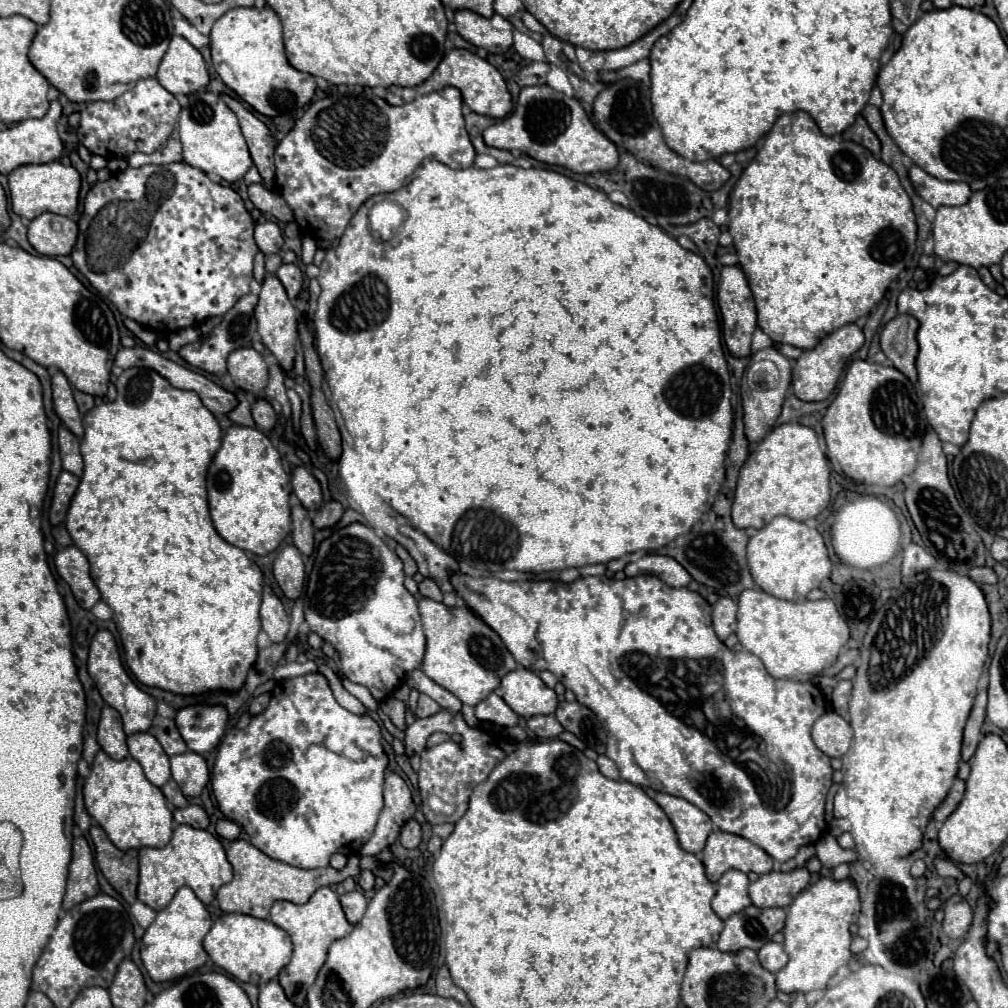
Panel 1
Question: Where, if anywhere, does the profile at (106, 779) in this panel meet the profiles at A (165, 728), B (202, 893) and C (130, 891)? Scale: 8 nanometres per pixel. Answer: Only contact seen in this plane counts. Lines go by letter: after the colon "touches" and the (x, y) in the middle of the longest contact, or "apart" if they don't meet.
A: apart
B: touches (163, 846)
C: touches (110, 839)

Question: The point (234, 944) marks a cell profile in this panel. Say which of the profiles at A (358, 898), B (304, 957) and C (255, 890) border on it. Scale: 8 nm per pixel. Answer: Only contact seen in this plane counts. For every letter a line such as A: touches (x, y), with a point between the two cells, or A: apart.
A: apart
B: touches (288, 936)
C: touches (246, 914)

